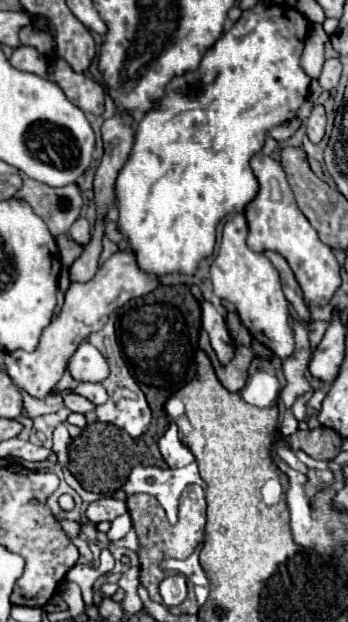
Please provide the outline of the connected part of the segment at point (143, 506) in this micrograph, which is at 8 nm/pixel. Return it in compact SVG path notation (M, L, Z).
M191 485L183 491L181 495L181 503L179 503L179 521L175 525L171 525L167 521L167 515L163 511L163 507L157 503L155 497L151 495L131 495L127 499L127 507L129 507L129 515L133 521L133 529L139 537L139 581L143 587L149 587L149 597L153 601L161 601L159 593L157 593L157 585L161 583L161 579L165 579L169 573L163 571L159 567L159 563L163 559L187 559L203 541L205 535L205 491L199 485Z

